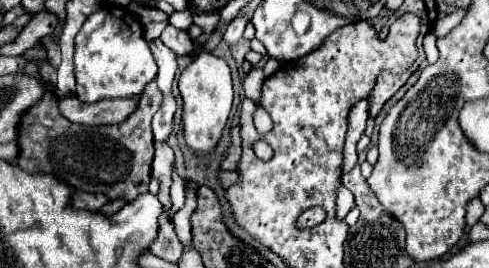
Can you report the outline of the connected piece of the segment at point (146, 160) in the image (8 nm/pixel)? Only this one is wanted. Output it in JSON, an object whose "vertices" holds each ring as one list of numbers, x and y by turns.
{"vertices":[[157,80,145,86,139,108,121,124,83,126,67,120,59,112,59,98,45,90,43,98,23,112,19,122,17,164,27,172,53,172,67,184,85,192,105,192,109,200,135,200,149,188,153,162,153,114,163,104]]}

